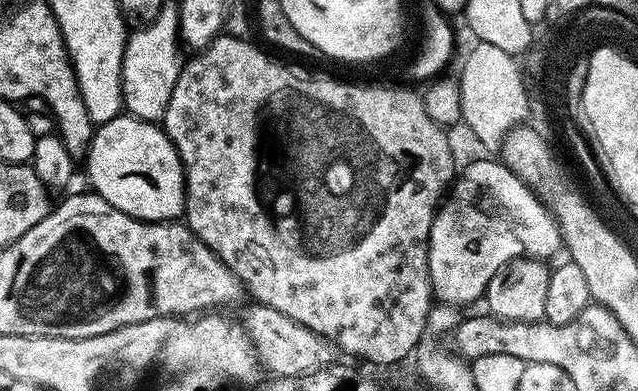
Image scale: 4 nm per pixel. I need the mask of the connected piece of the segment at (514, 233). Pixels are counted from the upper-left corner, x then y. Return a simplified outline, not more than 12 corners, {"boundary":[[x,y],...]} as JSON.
{"boundary":[[510,167],[460,168],[429,230],[438,304],[473,303],[561,231]]}

